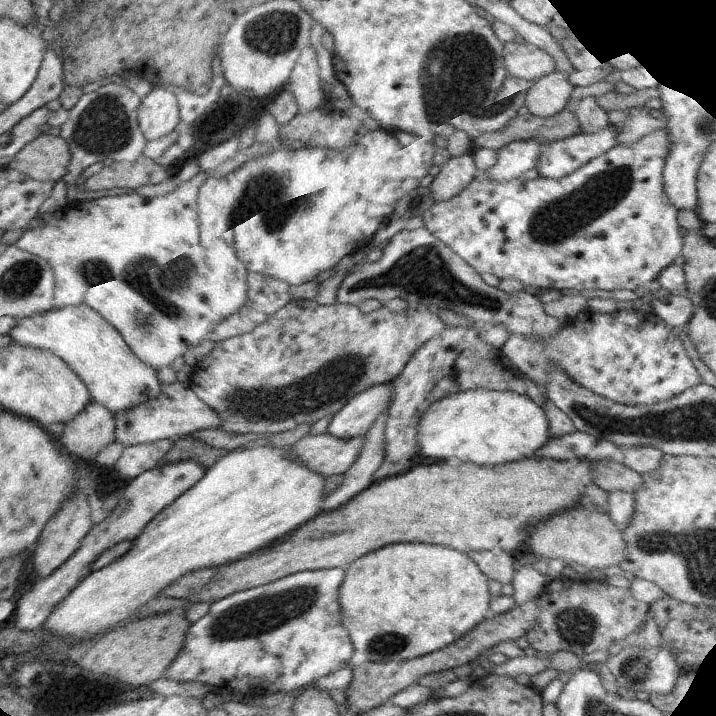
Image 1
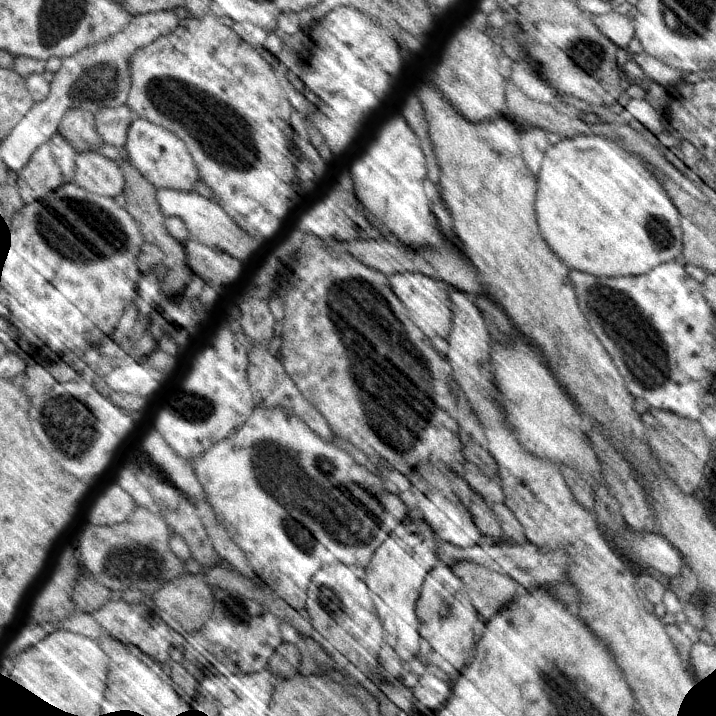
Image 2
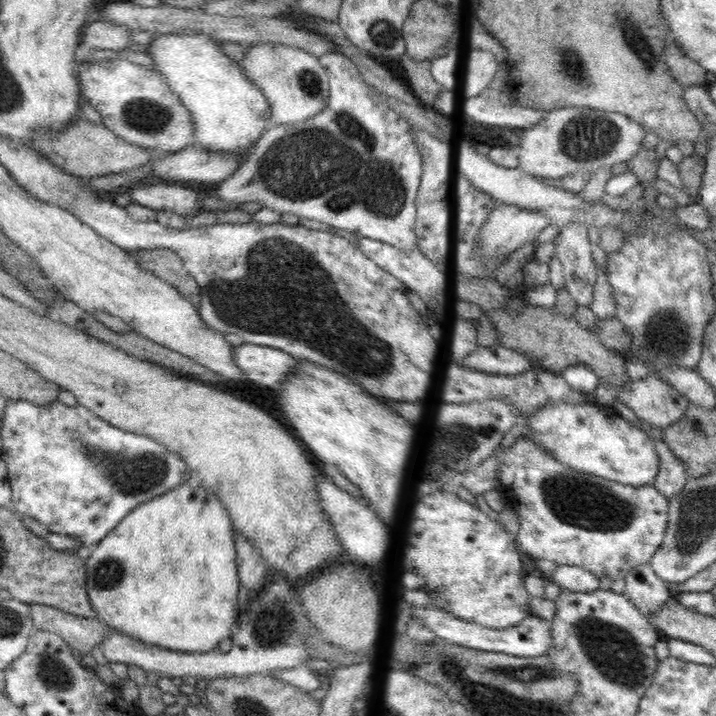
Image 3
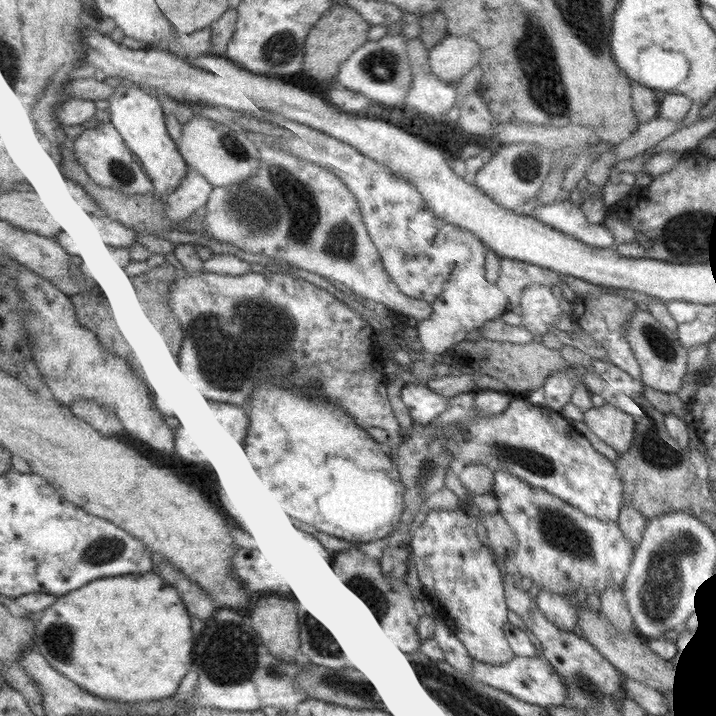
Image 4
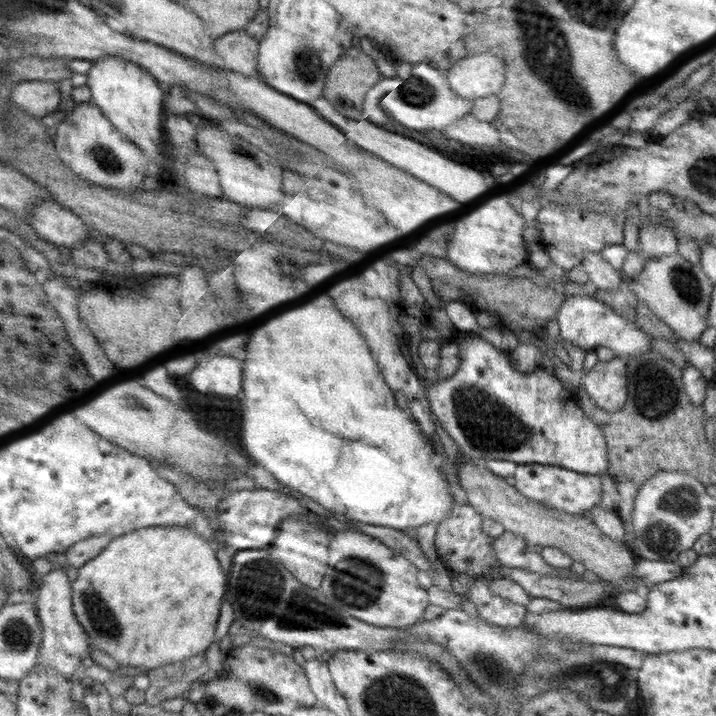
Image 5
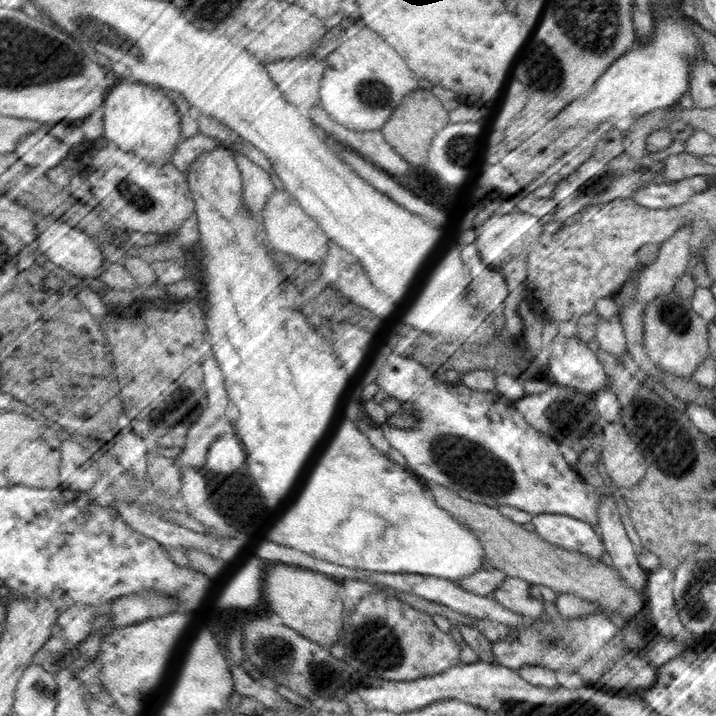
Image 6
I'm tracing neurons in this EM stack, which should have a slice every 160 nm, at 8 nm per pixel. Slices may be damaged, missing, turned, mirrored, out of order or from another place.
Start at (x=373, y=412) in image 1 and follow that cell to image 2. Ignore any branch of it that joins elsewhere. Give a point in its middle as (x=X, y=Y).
(x=427, y=300)

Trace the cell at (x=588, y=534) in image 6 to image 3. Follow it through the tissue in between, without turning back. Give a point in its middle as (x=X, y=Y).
(x=572, y=520)

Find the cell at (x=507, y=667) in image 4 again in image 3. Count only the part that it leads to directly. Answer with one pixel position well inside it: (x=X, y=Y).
(x=531, y=638)

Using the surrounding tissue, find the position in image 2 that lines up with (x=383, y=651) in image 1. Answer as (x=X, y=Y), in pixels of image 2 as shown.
(x=661, y=230)

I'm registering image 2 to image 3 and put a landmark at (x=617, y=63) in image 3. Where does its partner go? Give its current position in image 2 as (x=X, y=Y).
(x=16, y=484)

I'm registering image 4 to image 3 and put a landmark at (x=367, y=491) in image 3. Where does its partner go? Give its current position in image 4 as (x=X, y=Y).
(x=324, y=525)

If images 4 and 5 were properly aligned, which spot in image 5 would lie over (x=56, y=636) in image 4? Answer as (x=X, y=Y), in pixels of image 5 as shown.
(x=95, y=594)

